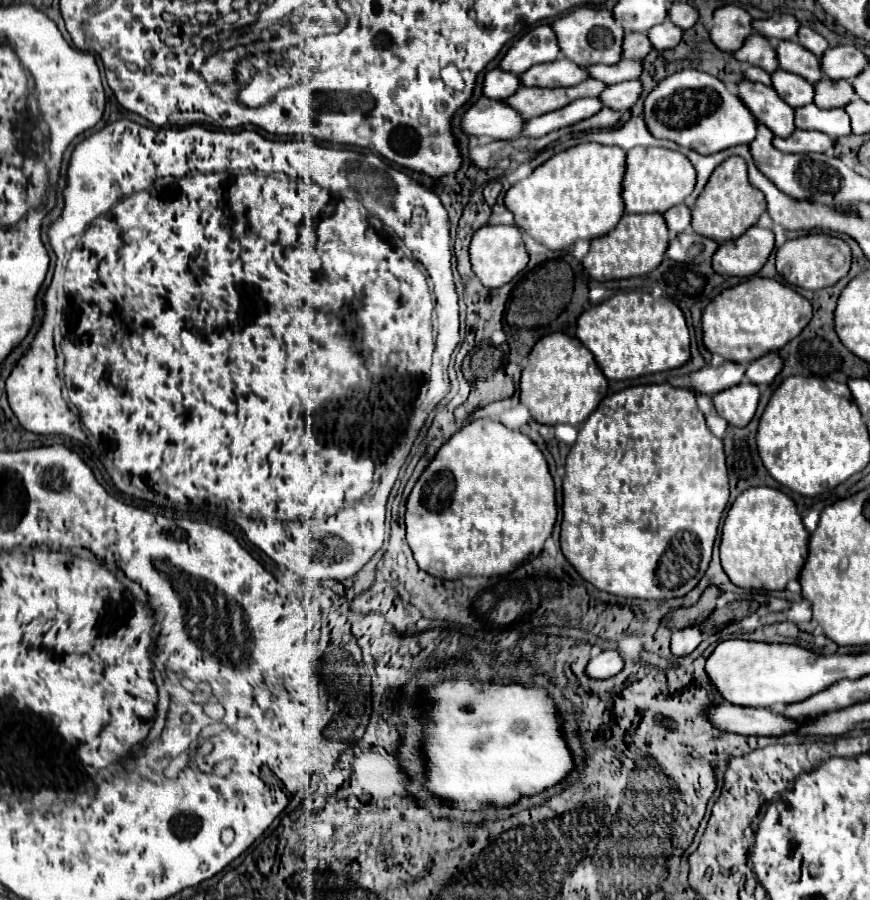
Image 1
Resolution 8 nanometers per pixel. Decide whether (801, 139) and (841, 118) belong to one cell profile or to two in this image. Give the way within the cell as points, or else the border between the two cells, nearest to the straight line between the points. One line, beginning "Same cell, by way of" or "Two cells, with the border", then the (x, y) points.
Two cells, with the border (796, 128), (799, 128), (800, 130), (823, 132), (825, 135), (831, 136), (835, 141)

